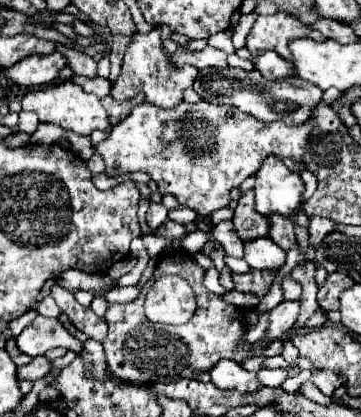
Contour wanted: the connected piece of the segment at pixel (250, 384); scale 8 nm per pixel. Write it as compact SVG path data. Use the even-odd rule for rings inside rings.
M218 361L218 365L210 369L210 377L220 389L234 389L240 393L254 393L264 387L256 379L256 373L244 371L236 361Z

